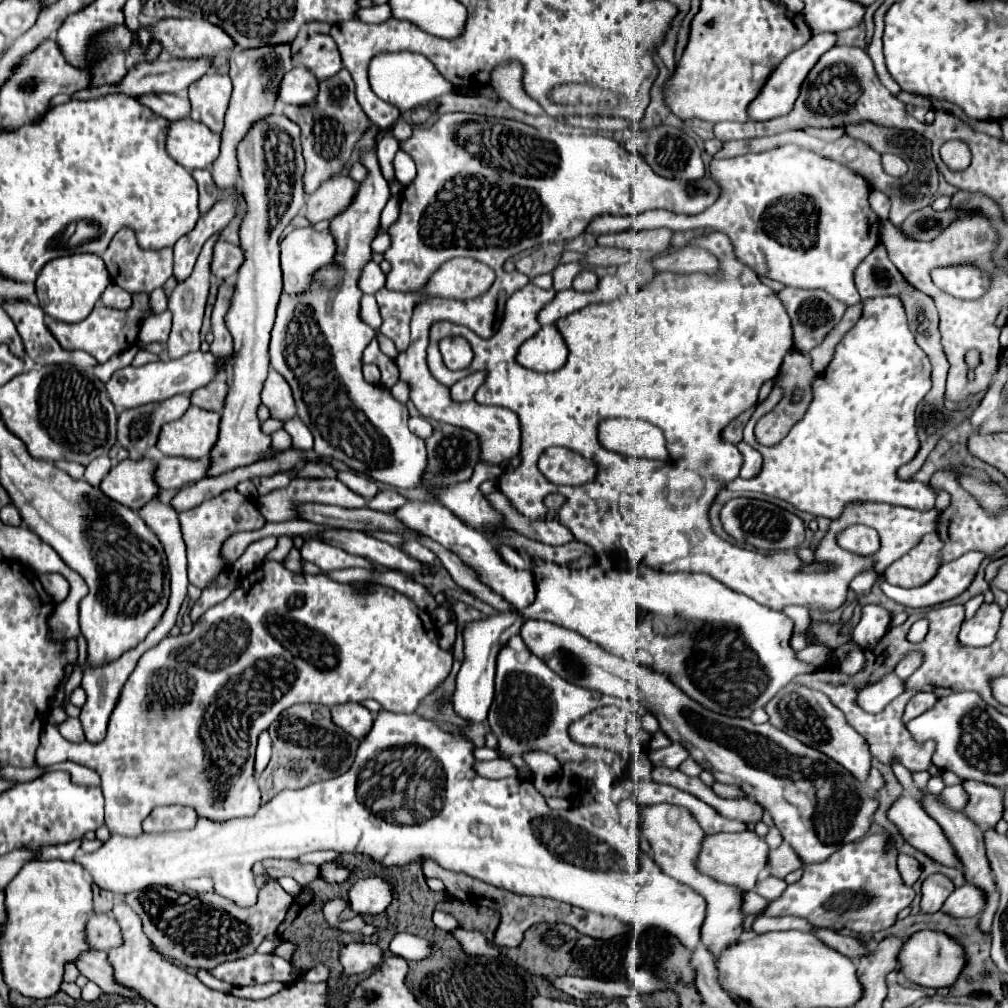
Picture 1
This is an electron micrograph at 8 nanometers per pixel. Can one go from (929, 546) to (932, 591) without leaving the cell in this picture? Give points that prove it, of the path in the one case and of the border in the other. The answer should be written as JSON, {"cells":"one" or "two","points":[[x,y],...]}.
{"cells":"two","points":[[884,573],[884,579],[887,579],[888,583],[900,586],[901,588],[918,588],[930,582],[938,574],[942,563]]}

